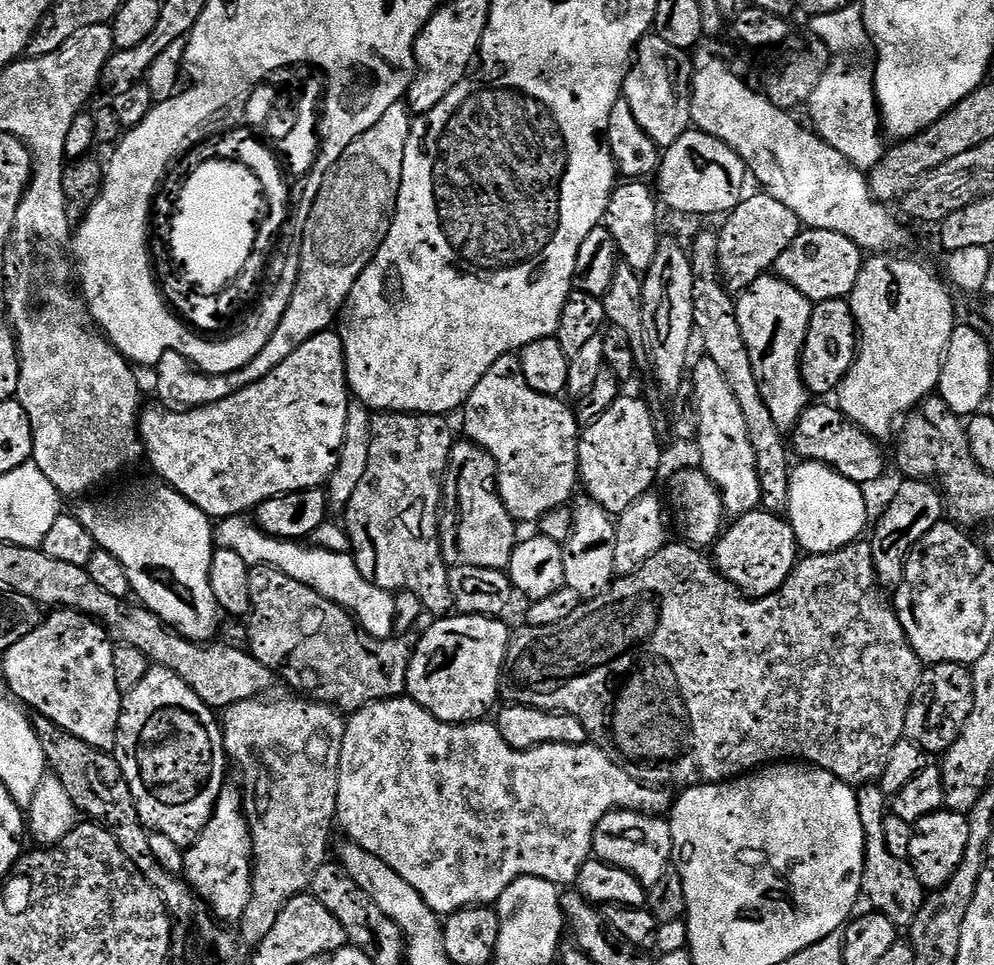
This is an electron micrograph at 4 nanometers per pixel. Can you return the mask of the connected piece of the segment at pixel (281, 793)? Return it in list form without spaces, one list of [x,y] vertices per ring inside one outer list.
[[[296,694],[288,695],[292,696],[272,700],[269,704],[264,698],[238,702],[222,712],[224,750],[244,779],[244,810],[252,830],[252,901],[238,921],[239,935],[248,946],[262,943],[274,922],[278,922],[284,904],[307,893],[312,887],[314,874],[318,874],[320,867],[330,860],[328,843],[332,840],[332,824],[334,828],[336,820],[340,751],[346,734],[346,716],[330,704]]]

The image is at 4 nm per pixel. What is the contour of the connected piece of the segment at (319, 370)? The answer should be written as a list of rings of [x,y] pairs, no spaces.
[[[329,330],[319,332],[310,342],[302,342],[286,362],[279,364],[266,378],[238,390],[230,398],[207,404],[204,408],[190,408],[177,410],[172,406],[159,406],[160,408],[145,407],[140,413],[140,438],[146,453],[146,460],[152,463],[154,471],[160,475],[159,479],[176,492],[181,492],[194,506],[198,506],[210,518],[223,518],[251,513],[257,505],[266,502],[275,496],[287,492],[297,492],[305,488],[318,488],[327,485],[338,466],[338,458],[342,450],[342,442],[346,438],[346,410],[350,403],[350,389],[348,375],[346,374],[346,358],[344,357],[344,343],[339,331]]]

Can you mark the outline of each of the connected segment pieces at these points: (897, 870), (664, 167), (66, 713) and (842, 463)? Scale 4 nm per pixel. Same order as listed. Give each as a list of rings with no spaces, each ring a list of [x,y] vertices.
[[[869,782],[857,791],[858,818],[862,818],[864,831],[864,890],[863,895],[871,907],[889,916],[898,926],[911,926],[922,910],[926,890],[916,876],[911,863],[894,858],[886,847],[886,817],[890,815],[890,800],[875,783]]]
[[[689,130],[669,148],[663,149],[660,161],[658,196],[668,208],[688,216],[716,216],[733,212],[746,195],[744,160],[718,138],[699,130]]]
[[[53,612],[56,613],[53,616],[45,615],[33,632],[14,642],[14,646],[3,653],[4,676],[12,683],[12,690],[17,696],[15,699],[21,705],[27,706],[33,713],[50,718],[50,722],[74,734],[74,738],[82,738],[82,742],[103,752],[115,753],[122,693],[115,677],[113,637],[100,621],[85,616],[83,612]]]
[[[812,402],[805,408],[798,418],[796,427],[791,429],[790,444],[800,455],[799,459],[804,462],[815,462],[817,464],[831,464],[838,474],[842,474],[850,482],[861,486],[869,486],[884,472],[884,452],[881,441],[874,439],[869,432],[862,430],[849,416],[845,416],[839,407],[828,405],[828,402]]]

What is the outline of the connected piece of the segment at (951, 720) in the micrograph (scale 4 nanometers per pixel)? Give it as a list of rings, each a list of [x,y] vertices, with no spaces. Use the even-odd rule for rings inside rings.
[[[934,664],[925,667],[906,710],[905,737],[913,740],[923,752],[943,754],[966,726],[966,718],[970,718],[973,706],[974,682],[971,671],[965,665]]]

